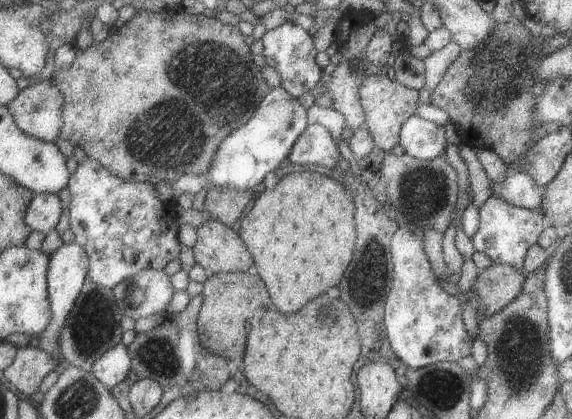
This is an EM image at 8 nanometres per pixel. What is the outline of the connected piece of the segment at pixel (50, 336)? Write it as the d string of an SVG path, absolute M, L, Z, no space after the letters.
M77 242L64 244L64 246L61 246L50 258L51 268L48 276L48 289L50 290L53 318L51 318L51 324L49 324L47 331L43 332L39 337L34 338L32 344L36 344L37 348L49 352L51 356L58 359L59 363L62 363L66 361L61 351L63 328L66 327L67 318L69 318L71 314L71 308L75 306L75 300L79 298L79 294L83 291L83 286L88 284L91 258L89 257L89 252Z

